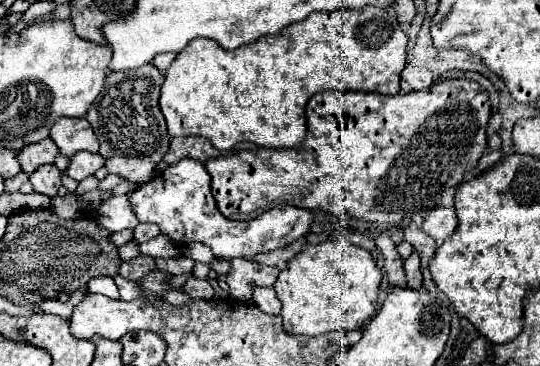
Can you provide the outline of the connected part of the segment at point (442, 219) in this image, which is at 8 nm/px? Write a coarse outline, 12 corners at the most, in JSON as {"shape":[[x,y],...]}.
{"shape":[[437,208],[423,222],[423,232],[437,242],[457,228],[455,208]]}

